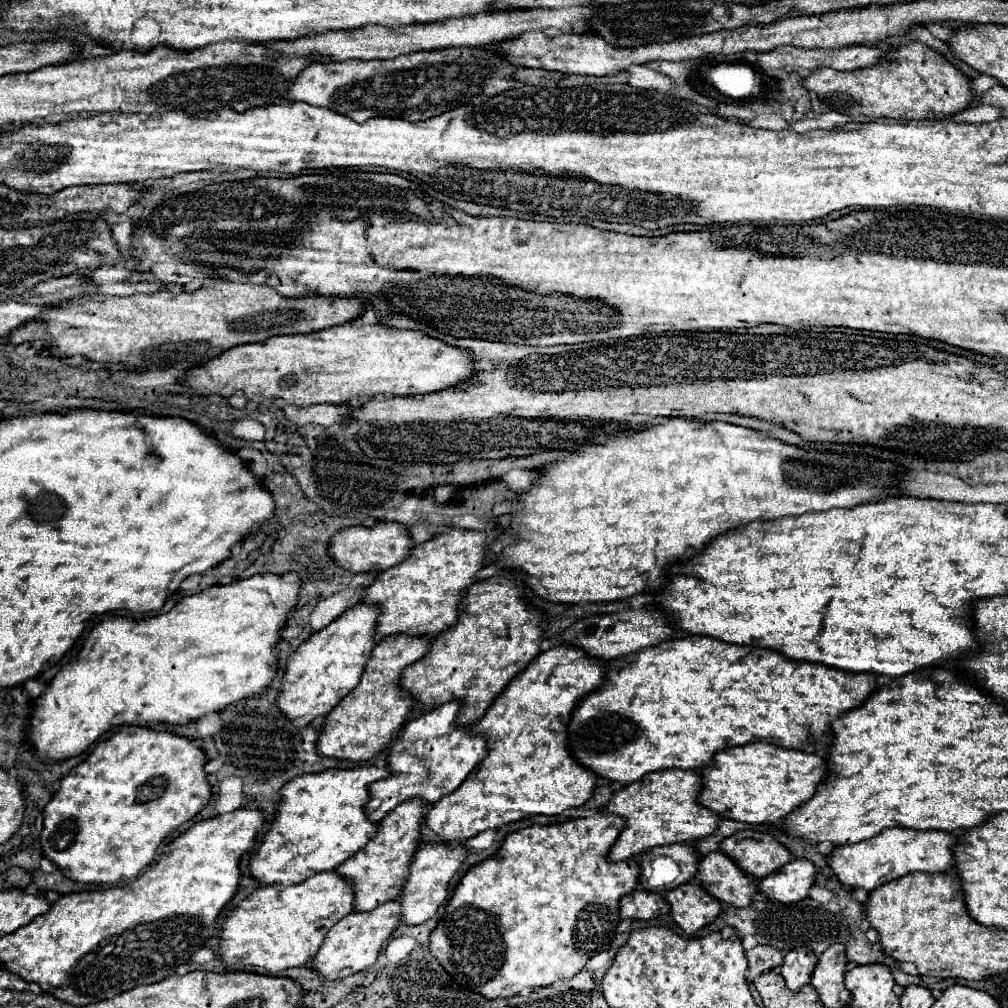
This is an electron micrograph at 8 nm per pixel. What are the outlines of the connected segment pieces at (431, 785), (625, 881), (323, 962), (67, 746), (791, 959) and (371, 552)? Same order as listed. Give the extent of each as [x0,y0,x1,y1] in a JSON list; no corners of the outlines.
[[369,701,487,823],[431,811,639,997],[311,901,401,979],[27,573,301,761],[781,947,819,991],[329,521,415,573]]

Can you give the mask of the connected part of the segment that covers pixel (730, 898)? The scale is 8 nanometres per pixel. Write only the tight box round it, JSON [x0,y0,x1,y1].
[695,851,759,907]

